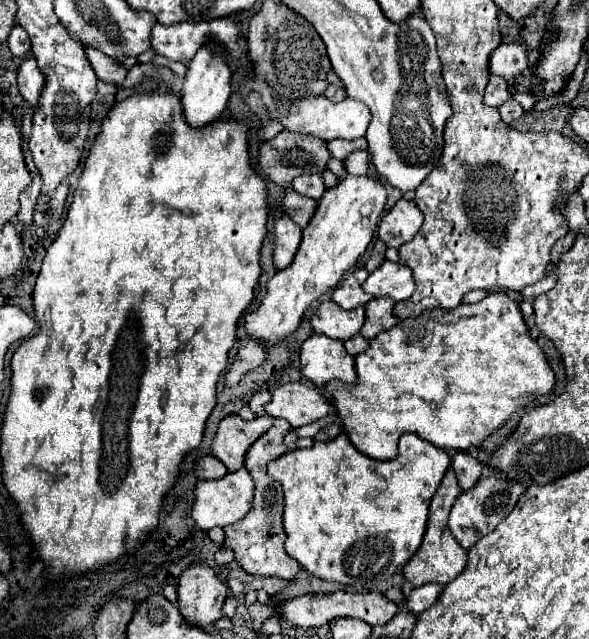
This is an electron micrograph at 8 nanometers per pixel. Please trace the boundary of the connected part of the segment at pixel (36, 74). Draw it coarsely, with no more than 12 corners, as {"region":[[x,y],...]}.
{"region":[[29,57],[21,63],[19,93],[35,109],[45,73]]}

